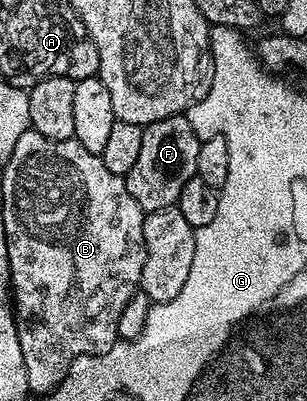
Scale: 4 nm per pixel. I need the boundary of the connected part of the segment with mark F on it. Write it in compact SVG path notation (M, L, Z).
M185 114L155 120L142 129L141 135L143 148L139 148L139 157L135 160L131 172L124 175L127 191L145 212L176 207L179 192L183 192L183 184L197 177L197 161L202 139L195 136Z

